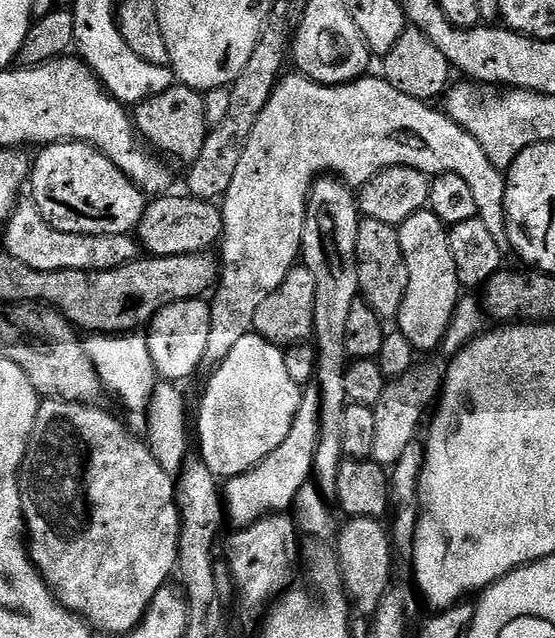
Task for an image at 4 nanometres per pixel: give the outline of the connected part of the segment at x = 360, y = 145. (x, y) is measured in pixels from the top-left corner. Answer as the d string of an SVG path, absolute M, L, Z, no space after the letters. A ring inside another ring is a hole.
M288 74L276 85L270 102L266 102L266 110L262 110L258 123L250 134L250 142L246 142L246 150L242 150L242 158L238 162L234 179L230 181L230 190L226 190L226 194L222 198L222 211L224 214L222 249L224 248L224 260L222 256L222 267L218 283L211 293L208 306L210 310L210 339L206 342L205 365L215 366L219 364L221 360L226 358L226 354L230 354L230 350L234 350L236 343L242 342L242 338L250 335L254 329L254 314L258 314L258 306L262 306L264 299L274 290L278 290L278 286L282 286L282 282L286 282L286 274L290 274L290 270L297 267L304 247L304 223L308 213L308 195L312 192L312 184L321 174L335 173L339 179L349 186L363 186L367 180L374 178L374 174L378 174L381 170L390 166L410 166L414 170L422 170L429 178L441 176L443 172L453 172L458 174L458 178L463 178L470 185L470 190L474 190L474 202L478 202L478 213L482 214L486 226L490 226L490 230L497 233L505 227L506 186L504 182L506 176L501 169L494 166L494 162L490 162L490 158L486 158L486 150L482 150L478 138L474 138L465 128L455 124L448 117L447 111L440 109L439 112L436 106L431 103L418 98L410 98L410 94L402 94L402 90L394 90L394 86L390 86L388 80L381 78L379 75L376 75L377 77L372 75L365 74L358 80L351 80L348 84L320 84L317 80L312 80L308 76L299 74L291 76L291 74Z

